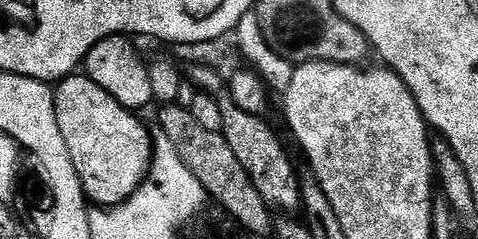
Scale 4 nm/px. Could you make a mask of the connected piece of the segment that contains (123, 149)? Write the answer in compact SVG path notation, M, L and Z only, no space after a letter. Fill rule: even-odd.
M70 75L56 82L53 94L55 111L52 116L59 119L59 131L63 131L63 143L67 143L67 155L71 155L71 163L75 163L75 171L79 175L79 183L86 198L97 207L121 205L141 186L143 179L149 174L149 165L153 161L151 132L149 133L148 127L137 118L140 116L134 110L125 109L88 76L77 76Z

